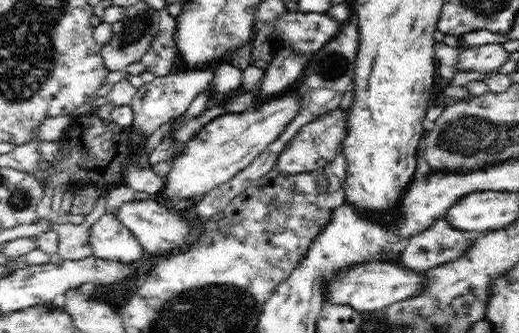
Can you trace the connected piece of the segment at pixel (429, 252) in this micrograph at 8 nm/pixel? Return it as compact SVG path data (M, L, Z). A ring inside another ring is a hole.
M445 218L434 220L425 230L414 234L406 245L401 246L401 267L423 273L440 264L457 260L469 248L475 235L454 229Z

